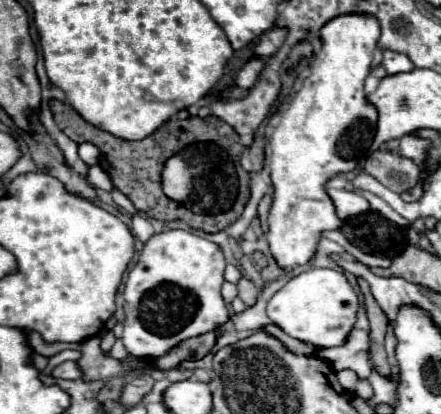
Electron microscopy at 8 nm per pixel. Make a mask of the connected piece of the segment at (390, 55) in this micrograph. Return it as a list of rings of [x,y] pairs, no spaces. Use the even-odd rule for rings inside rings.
[[[383,50],[383,54],[379,56],[379,64],[373,68],[373,76],[375,78],[387,78],[391,74],[401,74],[401,72],[411,72],[415,66],[413,62],[405,56],[405,54],[399,54],[399,52],[393,52],[393,50]]]

